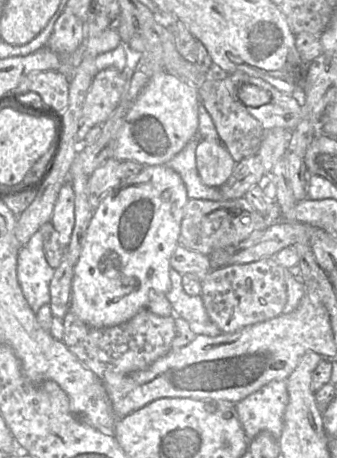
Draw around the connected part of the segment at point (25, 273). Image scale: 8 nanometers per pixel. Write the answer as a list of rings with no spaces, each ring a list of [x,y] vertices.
[[[36,232],[21,246],[16,273],[24,297],[33,311],[50,302],[50,282],[55,269],[46,260],[41,232]]]

